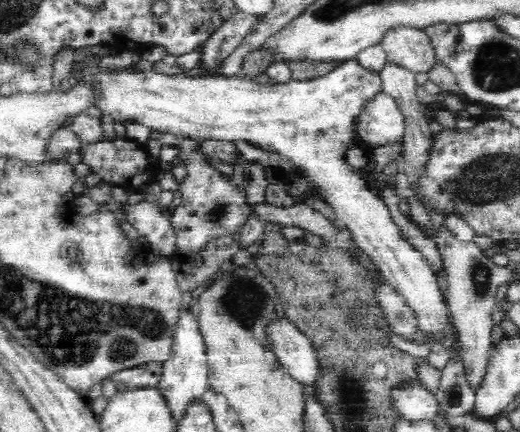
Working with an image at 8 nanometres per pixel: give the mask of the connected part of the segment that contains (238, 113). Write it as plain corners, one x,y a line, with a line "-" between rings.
349,59
341,62
323,76
313,77
311,80
289,80
285,84
269,82
253,82
236,76
190,77
187,74
167,75
156,72
151,63
141,60
138,67
129,67
110,72
107,68
97,67
91,61
83,68
83,76
79,81
93,81
99,83
103,94
95,109
101,112
103,119
113,123
127,124
129,120
147,126
152,134
172,134
178,137
187,136
198,142
205,140
229,141
245,140
263,151
276,153
283,161
299,169
303,178
312,185
323,201
333,208
336,220
342,224
352,236
355,246
367,255
373,265
382,274
388,286
403,298
404,303
411,309
415,317
416,328
433,346
443,346
449,354
450,360
455,358
455,344
458,344
458,334
449,321
449,307
440,290
436,274
422,257
422,254
410,243
400,237
399,229
391,214
379,196
371,192
370,184
363,178
361,171
355,169
346,158
348,149
353,144
357,134
358,118
362,114
365,104
373,100
383,90
380,73
367,69
359,63
359,59

